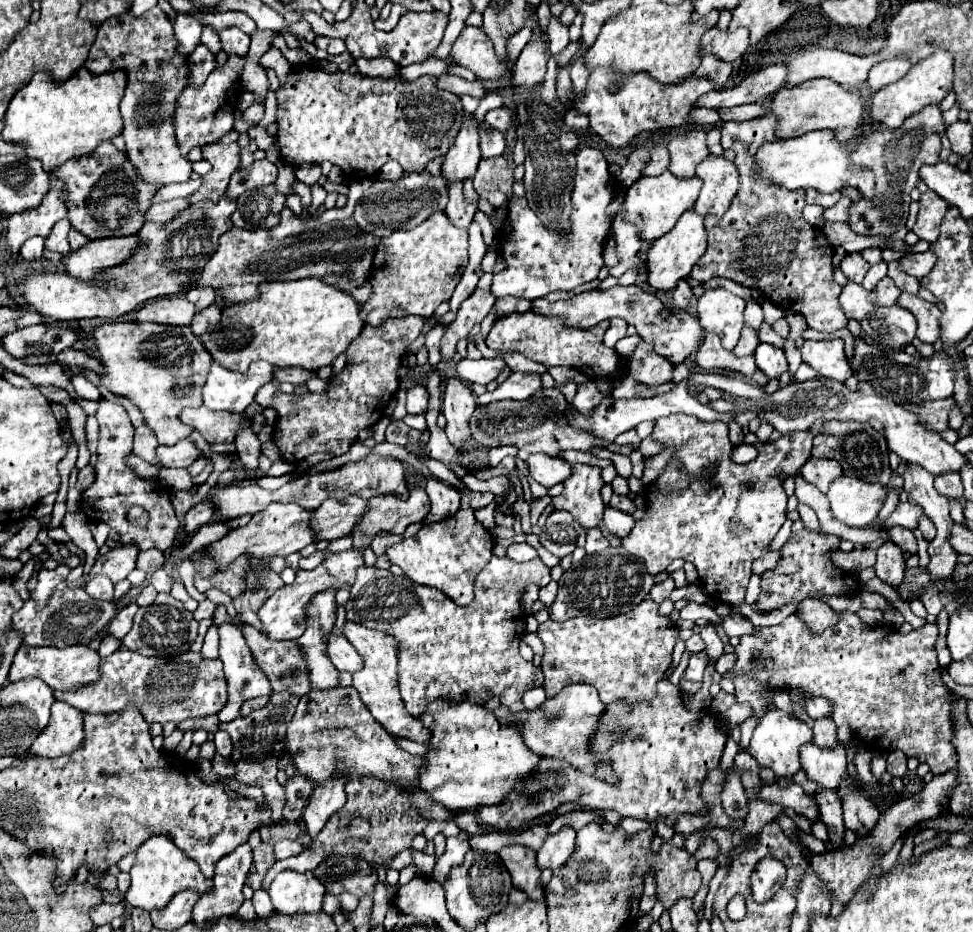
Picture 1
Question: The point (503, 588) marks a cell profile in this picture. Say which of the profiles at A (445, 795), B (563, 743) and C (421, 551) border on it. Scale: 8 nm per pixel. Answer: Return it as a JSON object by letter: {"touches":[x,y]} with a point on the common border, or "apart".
{"A":{"touches":[449,699]},"B":{"touches":[502,703]},"C":{"touches":[446,594]}}

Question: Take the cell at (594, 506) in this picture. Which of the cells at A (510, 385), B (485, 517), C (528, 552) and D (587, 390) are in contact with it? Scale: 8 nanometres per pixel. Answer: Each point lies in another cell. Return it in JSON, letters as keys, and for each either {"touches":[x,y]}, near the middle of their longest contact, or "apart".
{"A":"apart","B":"apart","C":"apart","D":"apart"}

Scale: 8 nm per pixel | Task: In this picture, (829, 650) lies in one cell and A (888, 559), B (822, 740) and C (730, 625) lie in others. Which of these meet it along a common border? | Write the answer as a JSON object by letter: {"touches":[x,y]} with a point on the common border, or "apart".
{"A":"apart","B":{"touches":[831,721]},"C":{"touches":[748,633]}}

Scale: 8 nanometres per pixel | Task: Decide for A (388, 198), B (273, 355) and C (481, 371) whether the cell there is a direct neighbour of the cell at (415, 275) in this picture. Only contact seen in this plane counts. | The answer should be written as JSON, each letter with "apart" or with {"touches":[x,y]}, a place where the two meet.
{"A":{"touches":[412,227]},"B":{"touches":[361,316]},"C":"apart"}

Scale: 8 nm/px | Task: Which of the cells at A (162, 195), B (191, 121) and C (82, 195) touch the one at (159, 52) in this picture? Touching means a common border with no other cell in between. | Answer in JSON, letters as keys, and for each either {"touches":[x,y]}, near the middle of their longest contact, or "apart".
{"A":{"touches":[176,182]},"B":{"touches":[174,123]},"C":{"touches":[128,158]}}

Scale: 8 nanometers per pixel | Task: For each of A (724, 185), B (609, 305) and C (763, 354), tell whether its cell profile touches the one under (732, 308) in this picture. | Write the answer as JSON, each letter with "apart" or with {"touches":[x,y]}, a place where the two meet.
{"A":"apart","B":{"touches":[700,323]},"C":"apart"}

